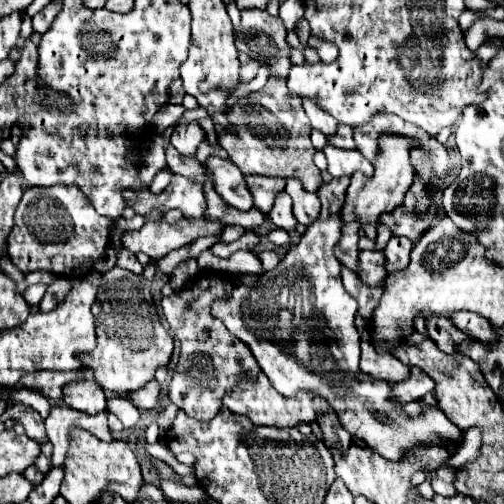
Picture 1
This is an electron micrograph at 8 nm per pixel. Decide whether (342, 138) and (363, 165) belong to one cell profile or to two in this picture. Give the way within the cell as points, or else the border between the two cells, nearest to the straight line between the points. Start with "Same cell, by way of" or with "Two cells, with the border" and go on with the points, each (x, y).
Two cells, with the border (328, 143), (330, 143), (332, 146), (343, 148), (346, 150), (355, 149)

